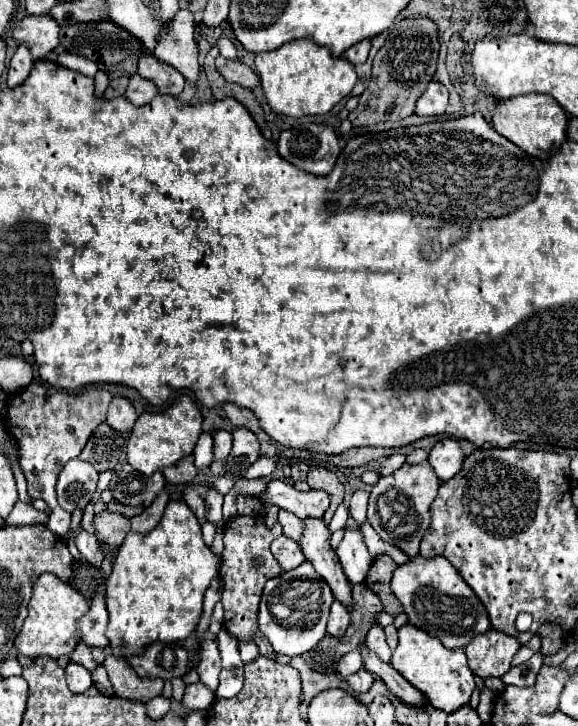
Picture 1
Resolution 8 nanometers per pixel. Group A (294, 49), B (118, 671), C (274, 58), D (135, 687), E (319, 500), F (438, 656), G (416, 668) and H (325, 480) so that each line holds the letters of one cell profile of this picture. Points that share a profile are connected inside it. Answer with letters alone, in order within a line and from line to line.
A C
B D
E
F G
H

